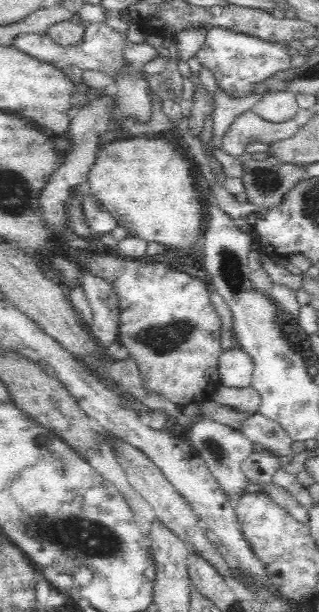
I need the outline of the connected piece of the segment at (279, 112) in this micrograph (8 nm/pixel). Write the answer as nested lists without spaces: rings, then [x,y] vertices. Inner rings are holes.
[[[278,90],[264,96],[251,108],[260,118],[280,123],[292,120],[299,110],[296,94],[289,90]]]

